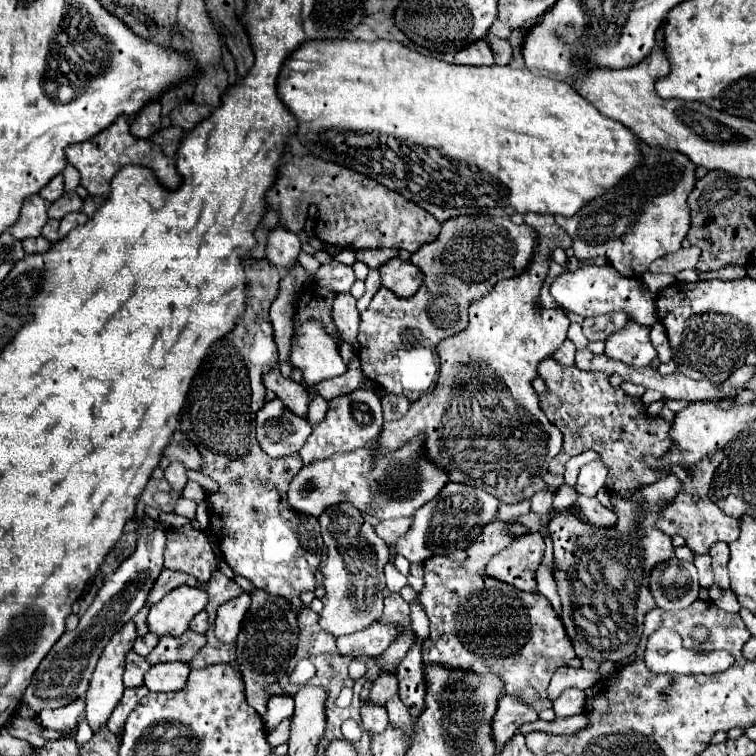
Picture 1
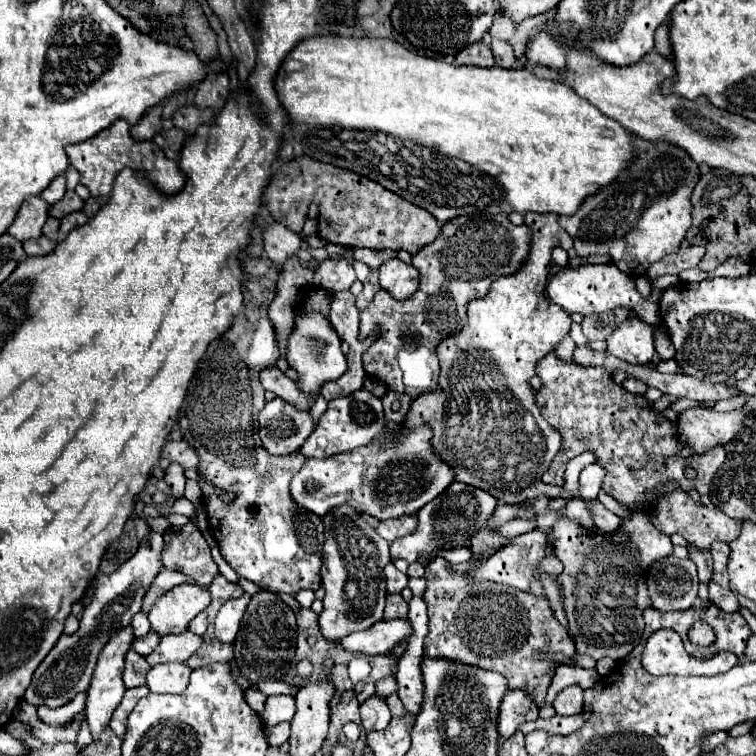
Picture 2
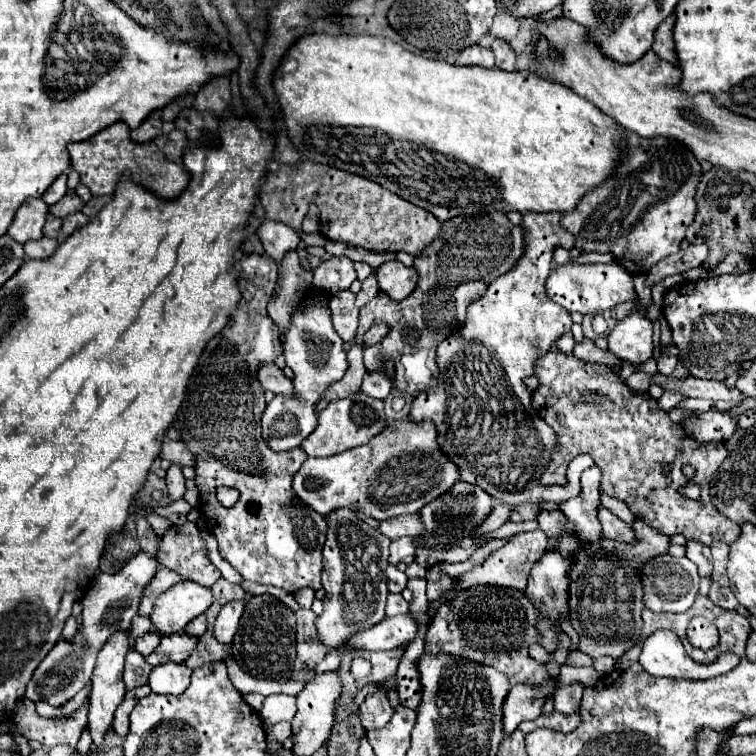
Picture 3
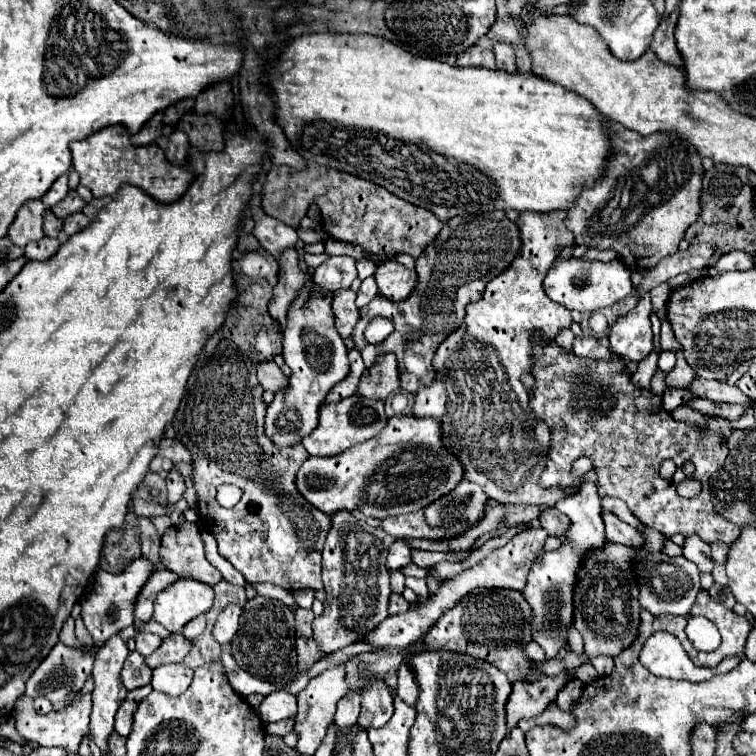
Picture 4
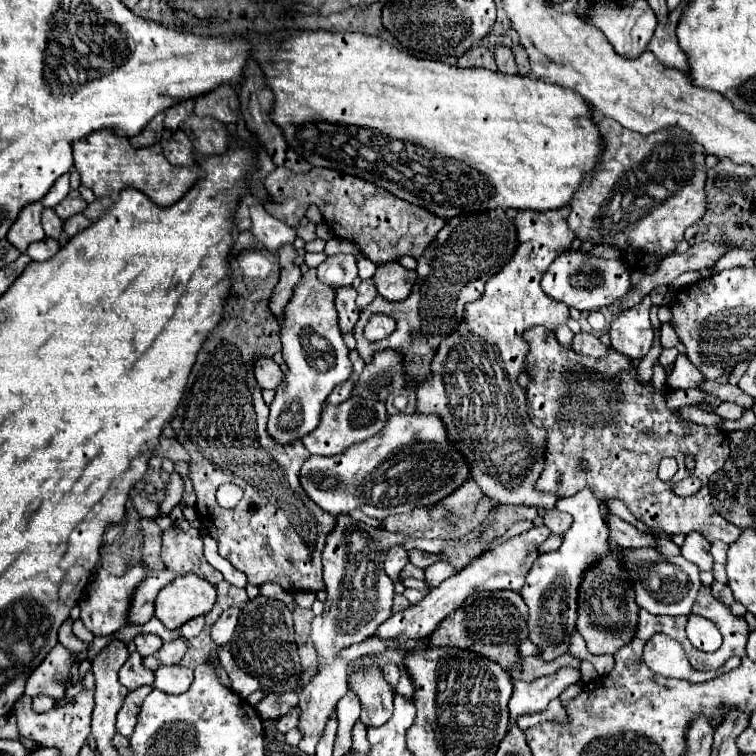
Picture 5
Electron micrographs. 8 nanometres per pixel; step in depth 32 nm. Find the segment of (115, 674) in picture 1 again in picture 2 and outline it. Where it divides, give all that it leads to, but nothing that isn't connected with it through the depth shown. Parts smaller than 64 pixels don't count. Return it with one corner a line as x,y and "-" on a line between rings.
126,626
118,634
114,634
114,638
108,640
108,644
104,646
104,650
98,656
98,664
96,664
96,670
92,674
90,688
86,692
86,720
90,724
90,730
92,730
92,736
94,738
98,738
100,732
108,726
108,722
112,718
112,712
120,704
122,694
126,690
126,686
122,682
122,670
124,670
126,652
130,650
132,642
134,642
134,628
132,626

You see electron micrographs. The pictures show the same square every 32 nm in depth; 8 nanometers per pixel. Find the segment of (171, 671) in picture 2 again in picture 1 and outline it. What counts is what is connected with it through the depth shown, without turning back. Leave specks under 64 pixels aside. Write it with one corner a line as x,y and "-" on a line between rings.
166,662
154,664
144,676
144,686
150,692
174,692
184,688
188,680
190,666
184,662

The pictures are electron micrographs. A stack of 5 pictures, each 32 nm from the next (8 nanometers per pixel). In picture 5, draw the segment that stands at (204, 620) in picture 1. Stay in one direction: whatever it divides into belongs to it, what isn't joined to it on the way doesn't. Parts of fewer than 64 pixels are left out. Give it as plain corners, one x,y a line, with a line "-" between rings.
198,616
198,618
192,618
190,622
186,622
186,624
180,628
180,634
182,634
186,640
190,640
190,638
198,636
198,634
202,632
202,628
204,628
204,616

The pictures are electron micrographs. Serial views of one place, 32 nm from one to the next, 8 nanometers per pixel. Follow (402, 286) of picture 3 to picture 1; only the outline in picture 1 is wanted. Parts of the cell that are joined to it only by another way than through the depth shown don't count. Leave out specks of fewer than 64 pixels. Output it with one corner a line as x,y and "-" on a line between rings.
402,258
388,260
382,268
382,286
392,290
396,296
412,296
418,292
422,284
422,272
412,262
404,262

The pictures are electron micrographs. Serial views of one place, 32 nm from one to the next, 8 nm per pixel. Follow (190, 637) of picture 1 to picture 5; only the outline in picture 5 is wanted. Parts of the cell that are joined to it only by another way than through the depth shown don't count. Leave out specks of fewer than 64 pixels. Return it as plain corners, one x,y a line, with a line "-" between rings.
186,638
168,640
162,644
162,648
158,652
144,658
144,666
148,666
150,670
156,670
158,666
164,666
164,664
180,664
186,650
188,650

